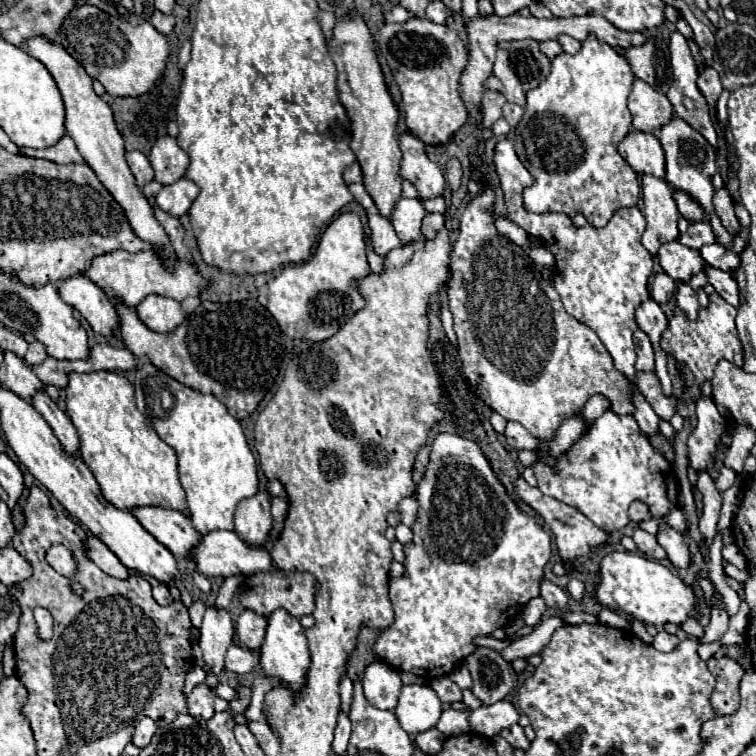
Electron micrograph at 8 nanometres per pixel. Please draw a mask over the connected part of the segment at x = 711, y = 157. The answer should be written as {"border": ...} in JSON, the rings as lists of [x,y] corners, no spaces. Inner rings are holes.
{"border":[[[673,116],[663,128],[659,128],[657,132],[659,136],[659,142],[663,146],[663,152],[665,152],[665,180],[679,188],[679,190],[685,190],[687,194],[691,194],[703,208],[705,212],[709,214],[709,224],[715,232],[715,242],[721,244],[723,248],[731,250],[733,248],[733,236],[721,226],[721,220],[715,216],[713,212],[713,204],[711,204],[711,198],[713,198],[713,186],[711,186],[711,176],[717,172],[717,166],[715,166],[715,150],[713,146],[707,144],[707,140],[697,132],[693,130],[685,120],[681,120],[679,116]]]}

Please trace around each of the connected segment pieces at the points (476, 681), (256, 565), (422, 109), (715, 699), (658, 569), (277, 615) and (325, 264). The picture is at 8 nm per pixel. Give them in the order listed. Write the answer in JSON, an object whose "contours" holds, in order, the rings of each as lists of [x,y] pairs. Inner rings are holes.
{"contours":[[[[477,648],[477,652],[465,660],[465,666],[473,678],[471,692],[481,700],[483,706],[503,700],[513,690],[511,664],[507,664],[495,650]]],[[[209,532],[205,538],[199,540],[199,544],[191,550],[191,556],[189,556],[195,566],[197,566],[197,572],[201,572],[203,576],[221,576],[221,578],[227,578],[227,576],[233,576],[233,574],[255,574],[255,572],[261,572],[261,570],[273,570],[275,564],[269,556],[269,552],[265,548],[251,548],[247,546],[235,532]]],[[[411,18],[403,24],[385,24],[377,34],[377,44],[401,90],[409,132],[425,144],[447,144],[469,118],[459,90],[469,52],[457,32],[431,20]]],[[[709,658],[707,666],[717,680],[715,690],[709,696],[711,706],[715,708],[715,714],[723,716],[723,714],[735,712],[739,708],[739,684],[745,670],[741,668],[739,662],[731,658]]],[[[611,552],[611,554],[607,554],[607,556],[603,556],[603,560],[601,560],[601,568],[599,568],[599,576],[601,576],[601,582],[599,582],[599,584],[597,584],[597,588],[595,588],[595,594],[593,594],[593,596],[595,596],[595,598],[597,598],[597,600],[599,600],[599,602],[601,602],[601,604],[603,604],[603,606],[607,606],[607,608],[611,608],[611,610],[623,610],[623,612],[625,612],[625,614],[629,614],[629,616],[631,616],[631,618],[629,618],[629,624],[633,624],[633,620],[639,620],[639,622],[643,622],[643,624],[653,624],[653,626],[659,626],[659,624],[665,624],[665,622],[673,622],[673,624],[683,624],[683,622],[685,622],[685,620],[687,620],[687,618],[689,618],[689,614],[691,614],[691,616],[693,616],[693,606],[695,606],[695,596],[693,596],[693,592],[691,592],[691,590],[689,590],[689,588],[687,588],[687,586],[685,586],[685,584],[683,584],[683,580],[681,580],[681,578],[679,578],[679,576],[675,576],[675,574],[673,574],[673,572],[671,572],[671,570],[669,570],[669,568],[665,568],[665,566],[663,566],[663,564],[659,564],[659,562],[657,562],[657,560],[649,560],[649,558],[645,558],[645,556],[639,556],[639,554],[629,554],[629,552]],[[613,588],[623,588],[623,590],[627,590],[627,592],[629,592],[629,596],[631,596],[631,600],[629,600],[629,602],[627,602],[627,595],[626,592],[621,590],[614,590],[613,591],[613,598],[611,598],[611,590],[613,590]]],[[[283,608],[275,610],[269,616],[267,636],[265,636],[265,642],[261,648],[261,666],[263,666],[263,674],[277,676],[281,680],[281,684],[289,684],[295,690],[299,690],[305,682],[305,674],[309,668],[309,648],[307,648],[305,630],[303,630],[299,618],[291,616]]],[[[355,212],[339,214],[321,234],[315,254],[295,266],[285,266],[279,276],[269,280],[267,310],[275,316],[283,334],[291,338],[305,338],[321,342],[341,330],[349,318],[365,306],[365,300],[355,292],[357,280],[365,278],[371,270],[365,256],[363,224]]]]}

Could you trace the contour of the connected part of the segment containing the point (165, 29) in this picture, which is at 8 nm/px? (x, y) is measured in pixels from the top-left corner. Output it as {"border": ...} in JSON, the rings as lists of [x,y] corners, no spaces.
{"border":[[[155,10],[153,16],[151,16],[151,24],[153,24],[161,34],[167,36],[167,34],[171,34],[171,30],[173,30],[173,26],[175,26],[175,20],[173,20],[173,16],[167,16],[167,14]]]}

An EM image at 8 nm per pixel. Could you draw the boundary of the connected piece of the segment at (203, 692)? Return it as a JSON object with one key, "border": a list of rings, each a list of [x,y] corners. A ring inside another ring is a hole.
{"border":[[[197,684],[189,694],[187,694],[187,706],[189,706],[189,714],[195,718],[203,718],[209,720],[215,710],[213,710],[213,692],[207,684]]]}

